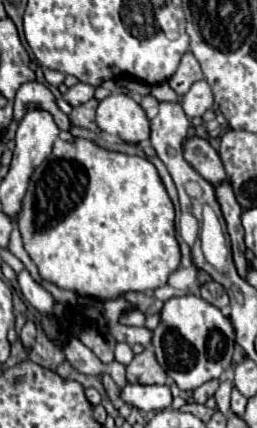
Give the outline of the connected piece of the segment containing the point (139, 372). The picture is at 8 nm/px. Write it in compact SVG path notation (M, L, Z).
M144 349L142 353L134 355L130 365L126 365L126 379L130 383L164 385L166 383L166 371L158 365L154 353L150 349Z

